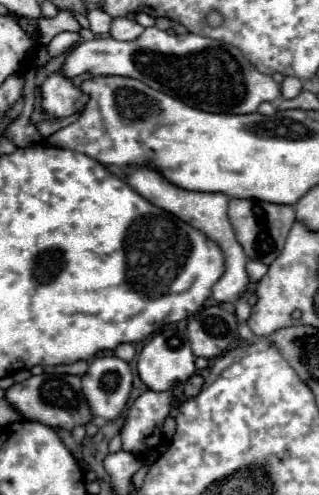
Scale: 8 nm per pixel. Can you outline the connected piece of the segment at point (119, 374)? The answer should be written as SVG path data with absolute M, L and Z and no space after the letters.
M97 357L83 375L83 393L93 417L115 421L131 393L131 367L119 357Z

